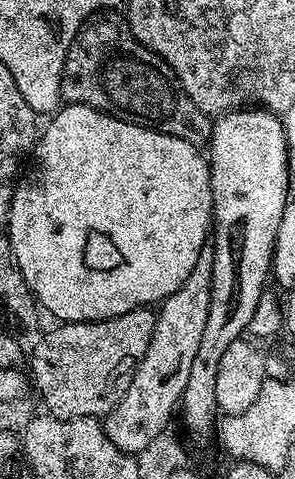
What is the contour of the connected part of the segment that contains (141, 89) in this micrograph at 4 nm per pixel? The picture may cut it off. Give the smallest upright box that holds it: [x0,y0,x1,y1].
[61,16,212,147]

